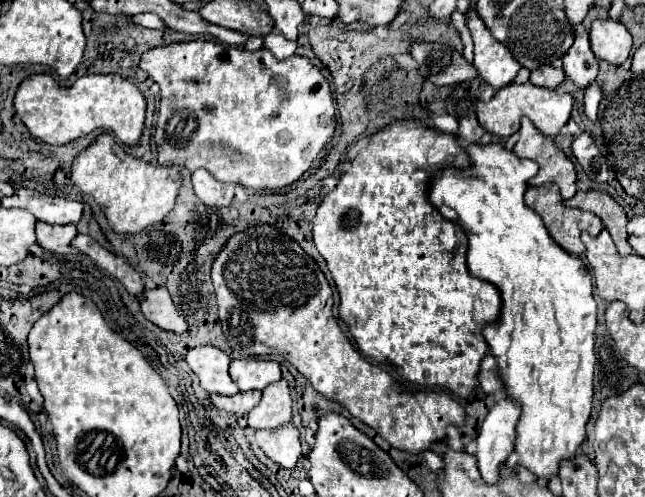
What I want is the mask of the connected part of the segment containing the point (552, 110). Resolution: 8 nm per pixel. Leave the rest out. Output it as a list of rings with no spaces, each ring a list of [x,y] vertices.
[[[527,82],[527,84],[507,84],[505,88],[499,88],[497,94],[489,102],[475,104],[475,114],[477,114],[479,124],[487,132],[501,136],[501,138],[507,138],[519,130],[521,116],[527,116],[537,126],[539,132],[553,138],[567,124],[567,120],[571,116],[571,108],[573,108],[571,94],[563,94],[563,92],[549,90],[549,88],[539,88],[539,86],[533,86]]]

